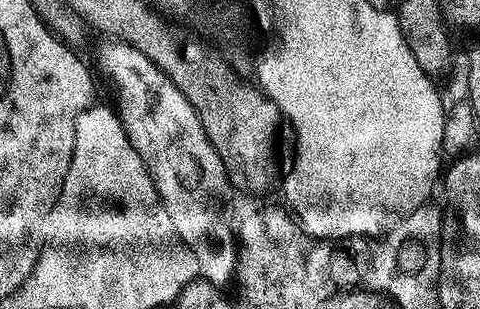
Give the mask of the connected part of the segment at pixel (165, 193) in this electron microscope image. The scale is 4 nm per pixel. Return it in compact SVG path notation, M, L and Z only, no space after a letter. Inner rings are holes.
M116 39L102 41L102 45L97 49L96 72L101 72L113 88L113 97L117 100L115 112L121 119L127 139L143 159L149 177L156 179L157 185L160 186L165 206L168 206L169 217L172 217L171 221L177 226L183 241L189 241L191 251L199 263L200 276L212 285L225 287L235 275L239 241L235 236L234 222L232 225L225 214L229 209L229 196L234 196L235 190L229 182L227 171L224 170L223 161L216 154L208 135L204 133L203 123L200 122L200 115L195 107L187 101L187 96L179 91L179 87L165 76L159 66L126 42Z

